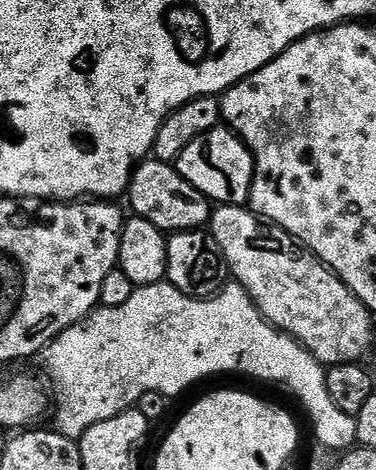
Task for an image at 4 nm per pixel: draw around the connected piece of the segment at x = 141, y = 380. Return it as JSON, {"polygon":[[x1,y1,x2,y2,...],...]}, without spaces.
{"polygon":[[169,282,135,287,132,298,128,298,124,306,99,306,81,324,64,330,42,349,41,360,54,387,53,403,54,400,58,403,57,431,64,433,70,440,78,440,92,426,96,426,96,422,104,422,116,414,133,409,151,394,162,398,178,396,205,376,243,372,258,380,283,384,288,391,294,392,295,398,306,407,314,423,313,439,317,443,335,450,349,450,358,444,354,417,344,414,344,410,332,402,332,394,328,394,327,369,302,344,297,344,288,334,270,325,237,282,227,283,221,292,207,300,193,300]]}

